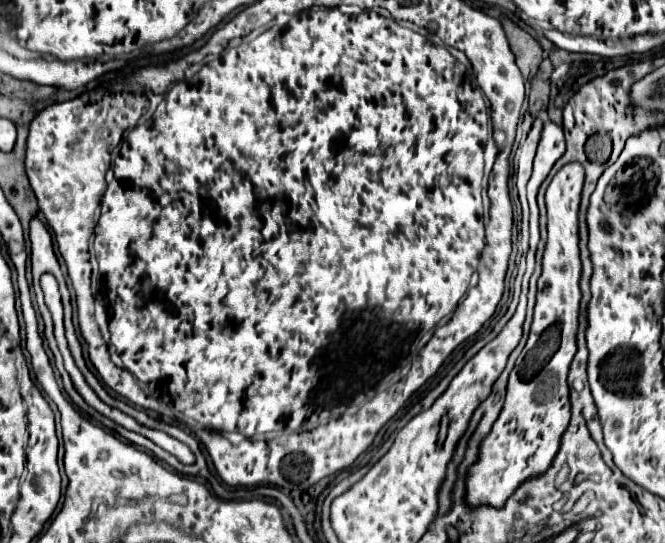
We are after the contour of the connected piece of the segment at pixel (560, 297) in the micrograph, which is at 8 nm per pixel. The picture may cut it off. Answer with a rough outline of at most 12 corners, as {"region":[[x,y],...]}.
{"region":[[581,164],[547,188],[531,334],[467,474],[503,506],[571,418]]}

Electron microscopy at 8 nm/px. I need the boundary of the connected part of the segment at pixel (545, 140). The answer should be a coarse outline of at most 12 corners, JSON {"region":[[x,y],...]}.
{"region":[[545,122],[527,184],[531,236],[539,236],[537,190],[565,152],[561,126]]}

